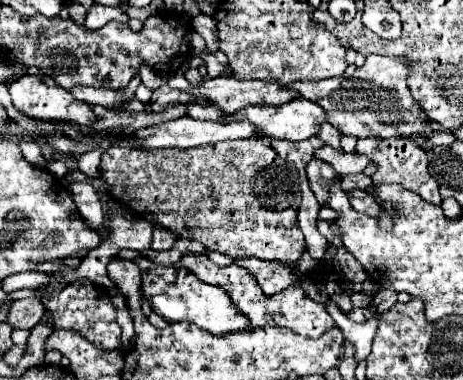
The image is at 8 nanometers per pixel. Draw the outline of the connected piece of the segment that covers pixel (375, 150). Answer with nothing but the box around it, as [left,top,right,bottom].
[356,137,442,205]

